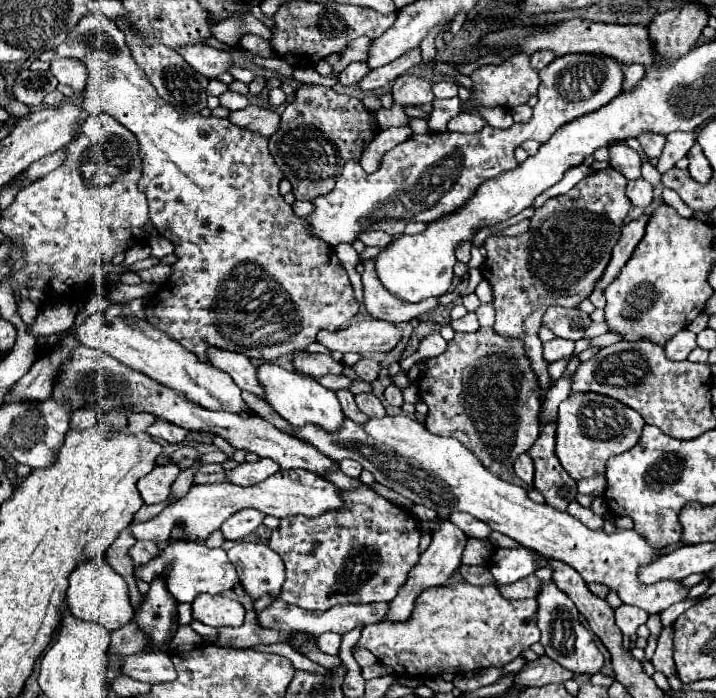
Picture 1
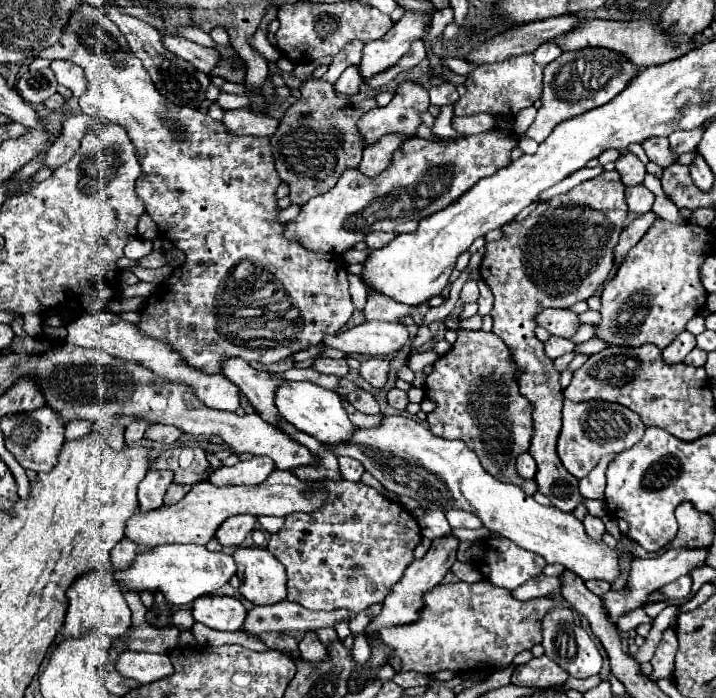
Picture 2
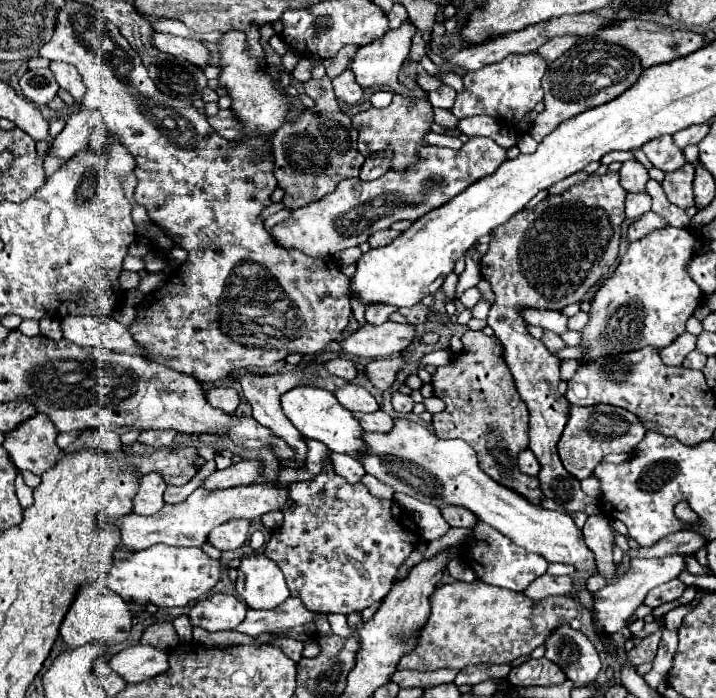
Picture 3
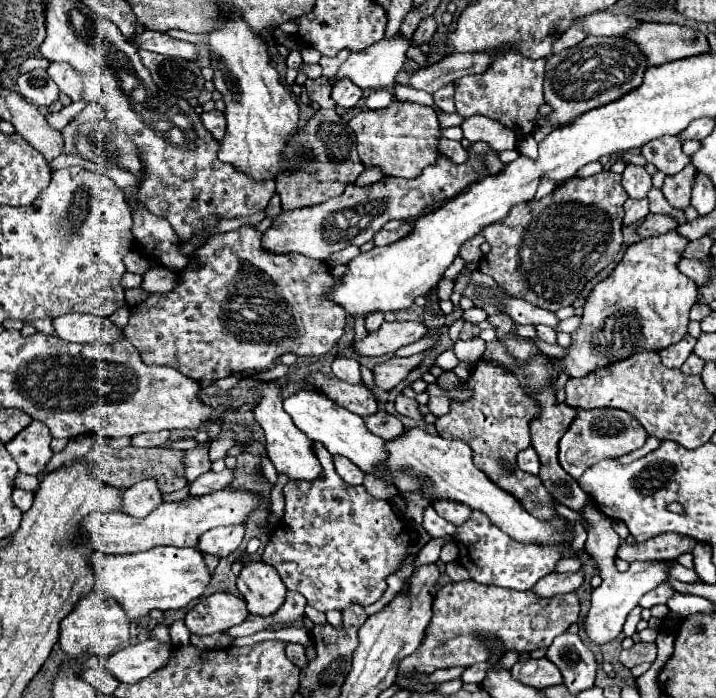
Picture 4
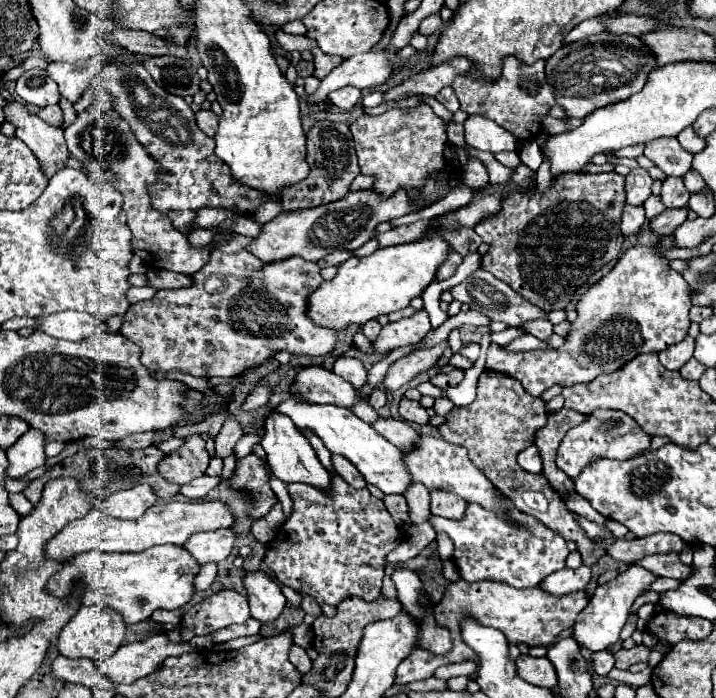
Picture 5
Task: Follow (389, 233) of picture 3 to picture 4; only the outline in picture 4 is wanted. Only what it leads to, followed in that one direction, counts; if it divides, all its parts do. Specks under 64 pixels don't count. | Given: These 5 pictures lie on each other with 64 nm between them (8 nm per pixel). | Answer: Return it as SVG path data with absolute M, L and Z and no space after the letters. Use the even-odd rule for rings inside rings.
M404 224L402 228L398 228L398 230L394 230L394 232L390 232L390 230L380 230L380 232L376 232L374 234L374 246L386 246L386 244L392 244L392 242L396 242L396 240L400 240L404 234L408 234L410 232L410 224Z

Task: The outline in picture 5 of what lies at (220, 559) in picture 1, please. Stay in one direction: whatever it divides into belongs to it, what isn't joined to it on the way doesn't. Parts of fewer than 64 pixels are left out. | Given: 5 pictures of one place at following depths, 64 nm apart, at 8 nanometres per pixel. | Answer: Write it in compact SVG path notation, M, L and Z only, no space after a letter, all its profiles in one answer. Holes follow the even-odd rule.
M174 544L152 546L144 552L128 552L128 554L108 554L108 552L92 550L92 552L82 552L82 554L74 556L70 564L66 564L58 574L54 574L48 580L48 592L54 596L68 596L72 592L72 584L76 580L84 580L88 586L82 596L82 604L90 606L90 604L104 602L106 606L120 612L124 616L126 624L134 624L134 622L150 618L150 614L156 608L176 610L176 608L182 608L184 604L188 604L192 600L192 596L196 594L194 578L198 576L198 572L200 572L200 564L196 564L196 560L192 560L192 554L186 552L182 546L174 546Z

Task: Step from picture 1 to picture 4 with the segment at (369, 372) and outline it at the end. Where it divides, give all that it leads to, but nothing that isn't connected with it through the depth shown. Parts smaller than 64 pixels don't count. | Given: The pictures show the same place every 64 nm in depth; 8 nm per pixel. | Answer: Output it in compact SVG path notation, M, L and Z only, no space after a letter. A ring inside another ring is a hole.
M416 354L416 356L408 356L408 358L400 358L400 356L392 356L384 362L378 362L374 368L372 368L372 374L374 374L374 382L378 388L382 390L392 390L400 380L406 378L406 374L418 366L422 360L422 354Z

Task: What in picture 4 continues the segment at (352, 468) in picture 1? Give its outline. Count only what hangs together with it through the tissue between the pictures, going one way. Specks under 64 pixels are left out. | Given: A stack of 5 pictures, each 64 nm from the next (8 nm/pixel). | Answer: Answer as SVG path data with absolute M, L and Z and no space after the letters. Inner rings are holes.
M334 456L334 466L336 466L336 472L344 478L344 482L352 484L352 486L358 486L362 484L364 480L364 474L360 472L360 468L356 468L352 464L352 460L344 458L344 456Z

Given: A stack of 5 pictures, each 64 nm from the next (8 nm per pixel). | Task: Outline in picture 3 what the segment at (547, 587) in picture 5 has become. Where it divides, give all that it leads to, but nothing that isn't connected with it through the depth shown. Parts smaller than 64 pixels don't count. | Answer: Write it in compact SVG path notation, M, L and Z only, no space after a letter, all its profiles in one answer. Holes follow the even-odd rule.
M540 576L536 578L524 592L530 600L542 600L548 596L560 596L560 594L570 594L572 590L572 578L570 576Z

